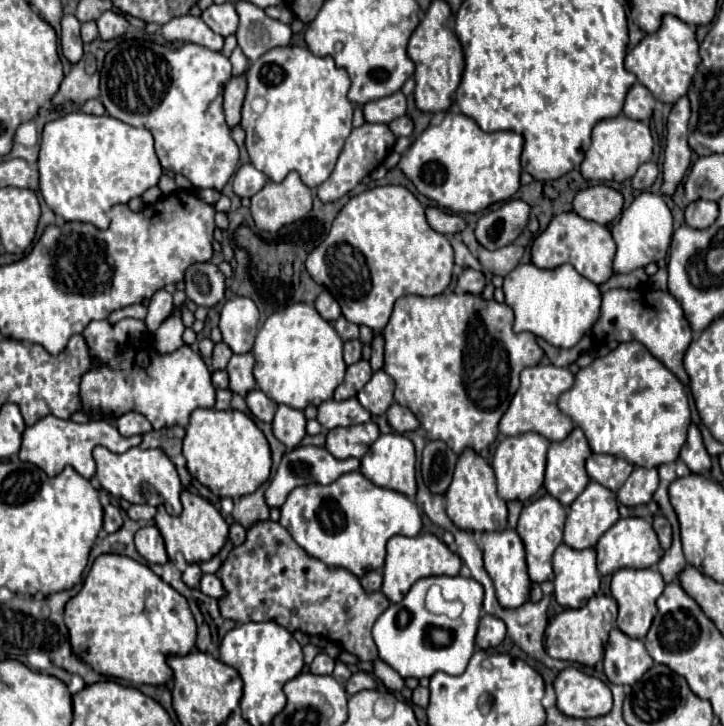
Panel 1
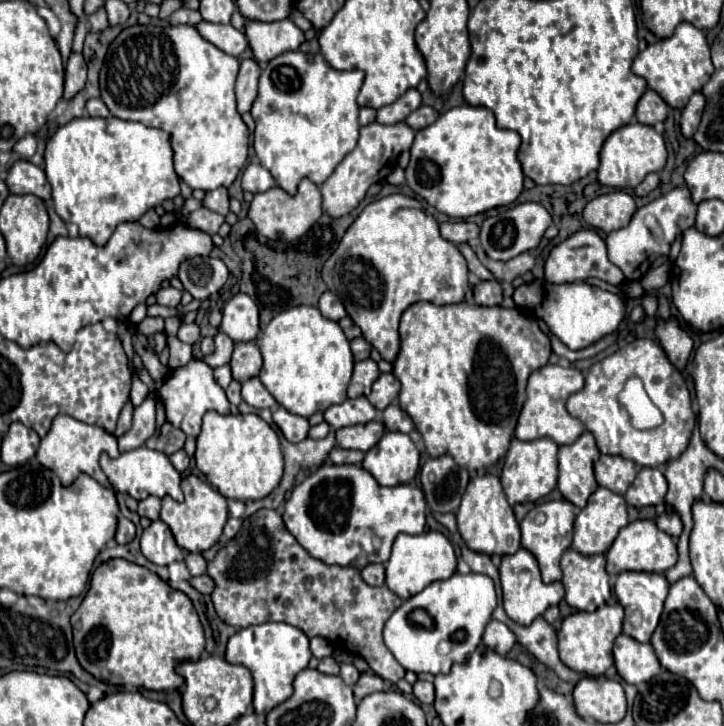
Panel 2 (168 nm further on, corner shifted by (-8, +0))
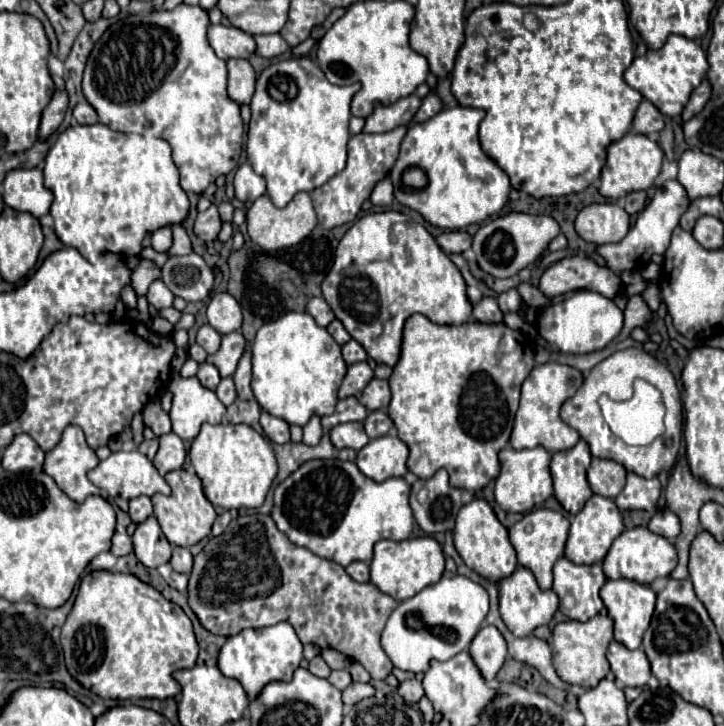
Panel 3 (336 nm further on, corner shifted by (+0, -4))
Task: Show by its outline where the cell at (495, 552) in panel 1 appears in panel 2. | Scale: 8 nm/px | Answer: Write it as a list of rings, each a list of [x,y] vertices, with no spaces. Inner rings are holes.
[[[523,547],[513,555],[501,557],[499,575],[501,575],[501,589],[503,589],[503,607],[507,615],[519,625],[531,623],[535,617],[543,615],[543,611],[549,605],[557,605],[563,597],[563,585],[559,581],[549,583],[549,585],[543,583],[539,567],[537,567],[537,559]]]

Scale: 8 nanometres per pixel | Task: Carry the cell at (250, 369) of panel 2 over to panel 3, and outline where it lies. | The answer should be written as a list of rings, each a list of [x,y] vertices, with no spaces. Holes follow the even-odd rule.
[[[227,333],[221,339],[219,351],[209,355],[207,361],[219,369],[221,377],[231,377],[235,373],[235,367],[237,367],[241,355],[243,355],[243,349],[245,349],[243,335],[241,333]]]

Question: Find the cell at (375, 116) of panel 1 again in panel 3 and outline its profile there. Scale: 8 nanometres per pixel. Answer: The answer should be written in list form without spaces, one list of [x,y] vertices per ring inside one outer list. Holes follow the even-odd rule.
[[[409,95],[409,97],[399,99],[393,105],[377,107],[373,111],[373,115],[369,115],[365,119],[363,131],[365,133],[385,133],[399,125],[409,125],[413,121],[419,105],[421,105],[421,99],[417,95]]]

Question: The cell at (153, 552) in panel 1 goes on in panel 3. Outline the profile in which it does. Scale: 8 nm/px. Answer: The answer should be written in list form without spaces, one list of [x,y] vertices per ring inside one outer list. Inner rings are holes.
[[[153,515],[137,525],[133,533],[133,551],[145,567],[159,567],[171,559],[171,543],[161,533]]]

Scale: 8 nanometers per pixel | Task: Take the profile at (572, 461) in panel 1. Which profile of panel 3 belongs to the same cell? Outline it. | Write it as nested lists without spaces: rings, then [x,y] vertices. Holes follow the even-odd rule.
[[[581,439],[573,449],[559,451],[551,459],[551,475],[555,485],[555,497],[569,513],[579,513],[585,501],[593,495],[587,483],[587,467],[591,461],[589,445]]]

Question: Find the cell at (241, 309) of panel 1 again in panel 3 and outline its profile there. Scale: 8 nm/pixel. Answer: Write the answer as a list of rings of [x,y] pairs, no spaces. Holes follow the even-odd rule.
[[[215,293],[207,305],[207,321],[221,335],[239,331],[243,323],[241,307],[229,293]]]

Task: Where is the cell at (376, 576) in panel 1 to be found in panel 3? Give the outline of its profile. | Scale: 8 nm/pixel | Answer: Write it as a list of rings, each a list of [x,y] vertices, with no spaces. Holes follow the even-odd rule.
[[[353,561],[353,563],[349,563],[349,565],[345,567],[345,571],[347,571],[349,577],[353,577],[353,579],[359,581],[359,583],[367,583],[367,581],[369,581],[369,565],[363,563],[363,561]]]

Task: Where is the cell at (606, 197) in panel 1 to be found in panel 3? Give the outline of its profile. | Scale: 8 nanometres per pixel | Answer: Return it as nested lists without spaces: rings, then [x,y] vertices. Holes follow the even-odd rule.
[[[595,203],[579,211],[575,231],[595,245],[619,243],[629,231],[629,215],[617,203]]]

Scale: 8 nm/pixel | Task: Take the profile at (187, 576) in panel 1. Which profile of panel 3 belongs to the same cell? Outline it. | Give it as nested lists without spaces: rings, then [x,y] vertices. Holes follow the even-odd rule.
[[[173,547],[173,557],[169,563],[175,571],[189,575],[191,567],[193,567],[193,555],[189,553],[187,547]]]

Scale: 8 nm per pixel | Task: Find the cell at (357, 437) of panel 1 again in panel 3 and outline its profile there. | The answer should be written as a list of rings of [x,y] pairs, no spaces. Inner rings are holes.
[[[341,423],[331,429],[331,441],[337,449],[351,447],[359,451],[363,445],[369,443],[369,437],[363,431],[363,423]]]

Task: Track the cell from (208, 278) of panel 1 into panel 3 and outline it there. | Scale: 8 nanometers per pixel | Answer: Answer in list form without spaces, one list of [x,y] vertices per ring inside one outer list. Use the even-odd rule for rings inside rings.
[[[197,253],[183,257],[169,257],[163,265],[163,283],[171,289],[173,295],[183,297],[185,301],[203,301],[209,297],[213,287],[213,271]]]

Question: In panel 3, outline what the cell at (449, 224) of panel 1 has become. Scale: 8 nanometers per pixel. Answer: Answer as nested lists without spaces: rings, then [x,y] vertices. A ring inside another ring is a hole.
[[[445,231],[437,237],[439,247],[449,253],[463,253],[471,247],[471,235],[467,231]]]

